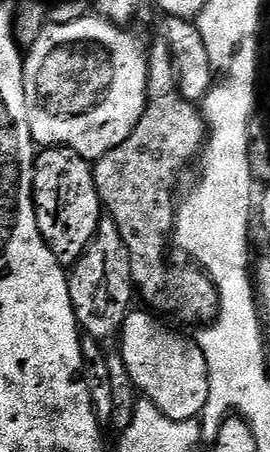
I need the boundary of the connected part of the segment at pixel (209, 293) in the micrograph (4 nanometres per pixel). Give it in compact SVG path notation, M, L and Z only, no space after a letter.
M167 42L151 44L147 57L149 78L147 79L147 109L137 122L133 134L121 142L113 150L94 161L93 171L95 185L99 191L100 205L109 215L110 223L117 226L121 238L125 238L125 246L129 250L131 263L131 283L134 291L143 295L148 309L156 313L176 312L183 320L192 320L195 326L214 321L219 314L219 292L208 273L202 268L190 268L187 264L170 264L167 261L167 240L172 239L175 231L176 193L171 191L179 180L179 171L187 168L202 153L208 137L208 128L204 123L203 113L192 101L187 100L180 91L177 79L176 61L173 59L171 46Z

